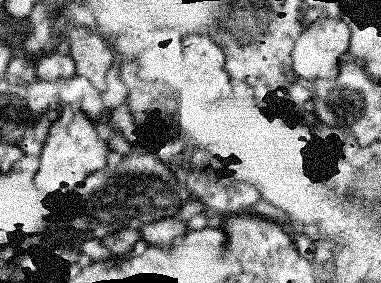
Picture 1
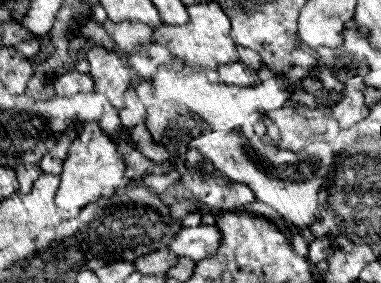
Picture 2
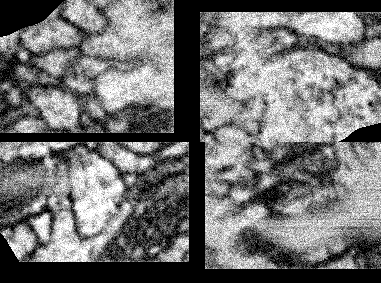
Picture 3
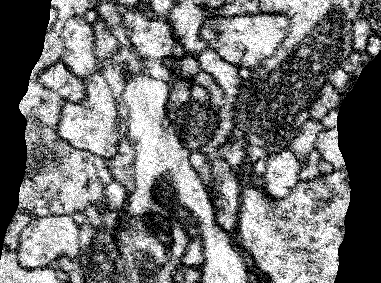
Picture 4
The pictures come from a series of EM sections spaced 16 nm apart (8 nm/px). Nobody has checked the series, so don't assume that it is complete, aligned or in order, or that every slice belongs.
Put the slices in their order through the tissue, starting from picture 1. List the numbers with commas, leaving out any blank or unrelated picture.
1, 2, 3, 4

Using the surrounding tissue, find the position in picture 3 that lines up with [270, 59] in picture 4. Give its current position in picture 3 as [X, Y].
[121, 207]

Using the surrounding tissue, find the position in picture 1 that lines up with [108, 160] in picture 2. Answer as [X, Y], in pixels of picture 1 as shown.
[88, 142]

